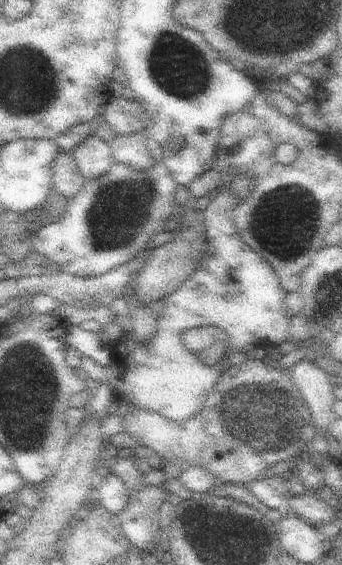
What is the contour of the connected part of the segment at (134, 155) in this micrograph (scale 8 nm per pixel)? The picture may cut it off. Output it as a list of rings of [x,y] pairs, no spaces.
[[[132,134],[132,136],[114,136],[110,144],[114,162],[128,164],[130,168],[138,172],[148,172],[154,168],[154,162],[150,158],[150,152],[146,148],[148,134]]]

